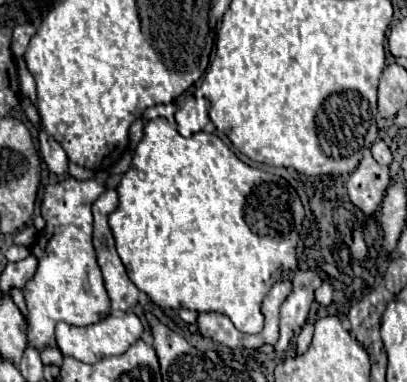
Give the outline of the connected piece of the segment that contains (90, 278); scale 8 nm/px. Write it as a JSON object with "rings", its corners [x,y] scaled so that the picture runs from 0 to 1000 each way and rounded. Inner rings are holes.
{"rings":[[[229,450],[219,471],[189,471],[165,461],[111,492],[101,529],[101,565],[115,592],[96,607],[91,639],[76,665],[91,675],[96,696],[86,723],[61,743],[57,775],[66,791],[66,843],[71,843],[71,901],[91,916],[111,901],[135,906],[135,848],[170,843],[184,853],[224,853],[258,838],[273,822],[273,785],[258,759],[253,717],[238,691],[238,665],[229,649],[229,565],[224,539],[253,508],[258,471],[268,450]]]}

